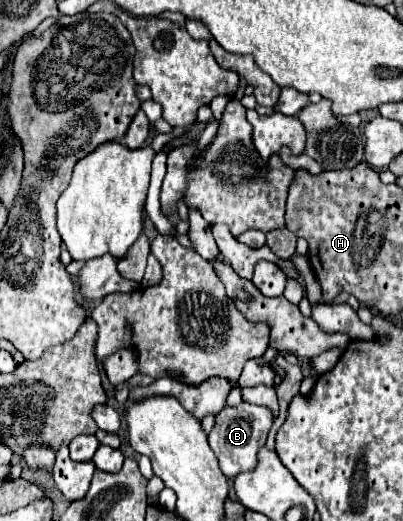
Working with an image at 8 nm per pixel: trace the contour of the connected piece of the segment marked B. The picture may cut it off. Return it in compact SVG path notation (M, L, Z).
M240 403L238 407L224 407L216 415L216 423L208 435L210 449L214 451L220 471L226 477L234 477L240 471L250 471L256 465L256 451L266 443L266 435L272 427L272 413L268 407Z

